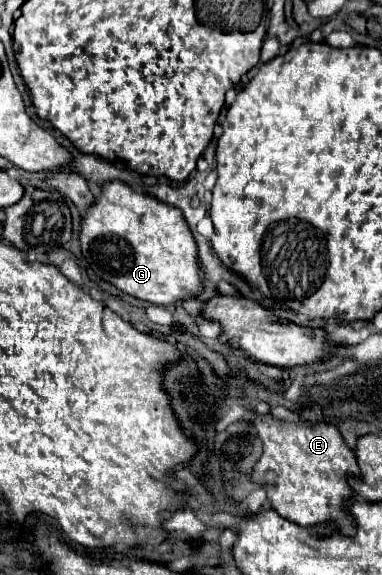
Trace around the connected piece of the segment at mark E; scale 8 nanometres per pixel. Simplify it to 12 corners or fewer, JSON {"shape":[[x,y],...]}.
{"shape":[[248,424],[252,480],[282,518],[354,534],[360,470],[338,426]]}

